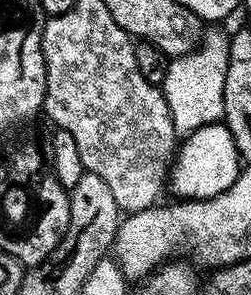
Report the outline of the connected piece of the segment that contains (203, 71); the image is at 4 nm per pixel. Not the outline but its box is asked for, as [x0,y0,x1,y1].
[161,30,229,133]

